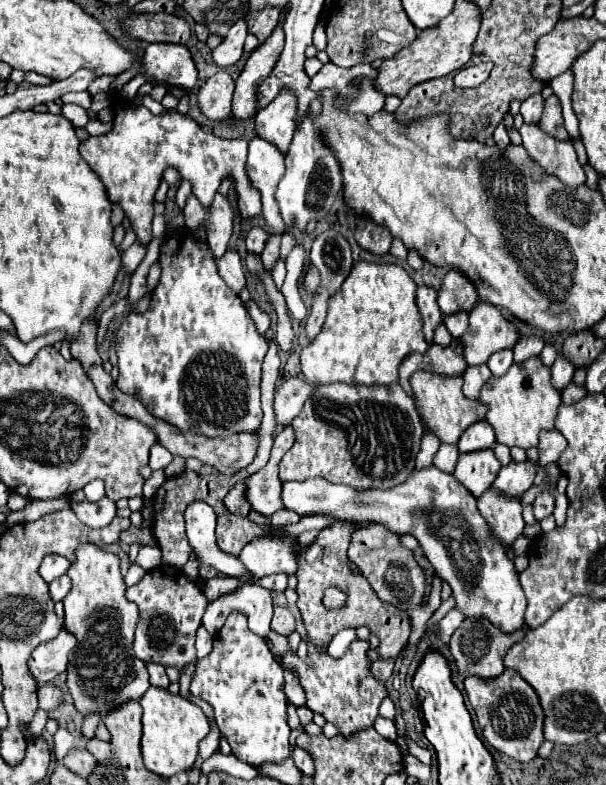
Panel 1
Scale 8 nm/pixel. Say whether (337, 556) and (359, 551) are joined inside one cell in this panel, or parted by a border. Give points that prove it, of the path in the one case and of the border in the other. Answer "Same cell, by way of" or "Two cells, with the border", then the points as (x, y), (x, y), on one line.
Two cells, with the border (359, 527), (357, 532), (351, 537), (351, 544), (348, 550), (349, 559), (360, 568), (361, 573), (369, 580), (371, 587), (381, 601), (410, 612)

